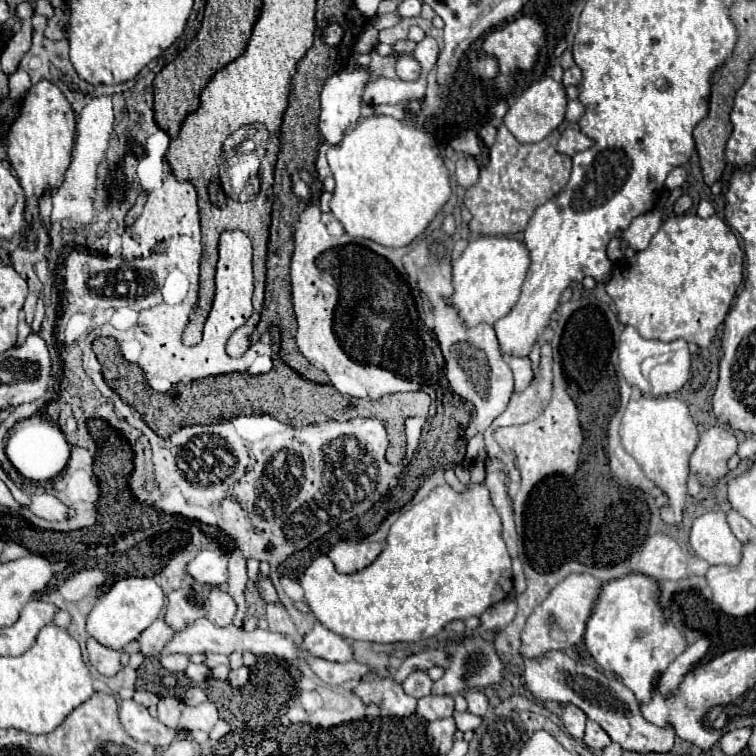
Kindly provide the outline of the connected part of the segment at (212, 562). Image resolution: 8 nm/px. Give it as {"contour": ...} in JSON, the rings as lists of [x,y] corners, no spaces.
{"contour":[[[203,550],[189,562],[189,574],[209,586],[227,584],[227,554],[223,550]]]}

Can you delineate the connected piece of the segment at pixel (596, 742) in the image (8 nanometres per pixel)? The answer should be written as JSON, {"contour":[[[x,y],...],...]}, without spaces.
{"contour":[[[593,720],[587,722],[587,730],[585,730],[585,736],[583,736],[583,742],[593,748],[593,750],[603,750],[605,746],[611,744],[611,738],[607,736],[607,732]]]}

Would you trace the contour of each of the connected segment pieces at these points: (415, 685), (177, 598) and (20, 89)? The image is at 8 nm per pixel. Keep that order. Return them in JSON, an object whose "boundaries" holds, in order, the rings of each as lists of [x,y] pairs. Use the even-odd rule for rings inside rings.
{"boundaries":[[[[413,672],[405,682],[403,682],[403,686],[405,686],[405,694],[409,694],[409,696],[413,696],[413,698],[423,698],[423,696],[427,696],[429,692],[431,692],[431,686],[433,686],[433,680],[425,674],[425,672]]],[[[179,588],[167,596],[167,608],[165,608],[163,618],[175,630],[183,630],[205,614],[207,614],[207,610],[205,610],[203,594],[193,588],[191,590]]],[[[17,68],[11,76],[9,76],[9,98],[13,100],[23,100],[25,94],[31,88],[31,80],[27,76],[27,72],[23,72],[23,68]]]]}

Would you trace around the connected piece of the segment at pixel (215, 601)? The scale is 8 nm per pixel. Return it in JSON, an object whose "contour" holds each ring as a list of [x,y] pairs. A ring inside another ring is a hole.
{"contour":[[[213,588],[211,594],[209,594],[209,602],[211,602],[211,608],[209,608],[207,618],[209,618],[215,626],[227,626],[227,624],[233,622],[233,616],[235,616],[235,612],[237,612],[237,604],[235,604],[235,600],[229,596],[227,590]]]}

